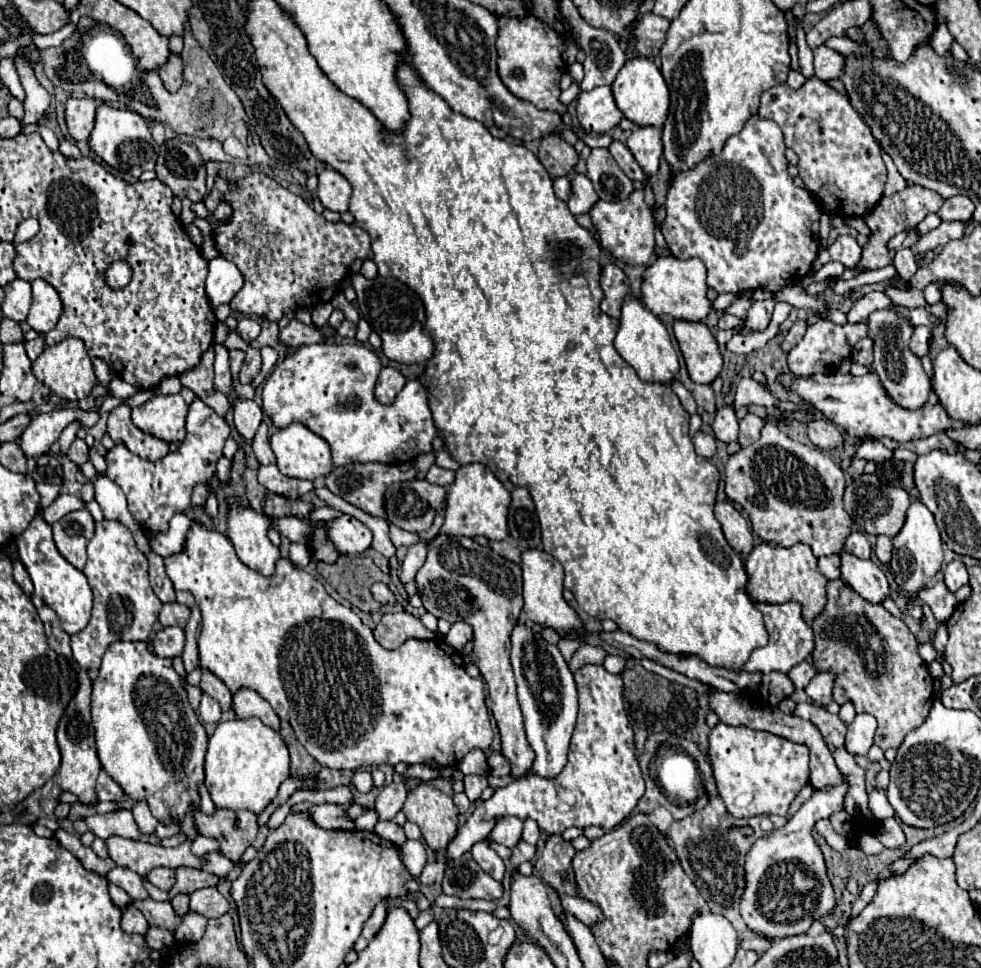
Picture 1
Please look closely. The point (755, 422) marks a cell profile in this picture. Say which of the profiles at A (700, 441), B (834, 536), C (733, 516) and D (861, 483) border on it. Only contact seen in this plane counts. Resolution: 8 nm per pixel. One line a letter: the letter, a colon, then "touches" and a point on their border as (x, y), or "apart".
A: apart
B: touches (756, 440)
C: apart
D: apart

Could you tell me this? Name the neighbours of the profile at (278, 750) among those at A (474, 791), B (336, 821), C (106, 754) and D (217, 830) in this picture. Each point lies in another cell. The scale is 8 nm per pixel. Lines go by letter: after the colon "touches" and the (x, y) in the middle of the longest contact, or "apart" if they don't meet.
A: apart
B: apart
C: touches (203, 760)
D: touches (237, 809)

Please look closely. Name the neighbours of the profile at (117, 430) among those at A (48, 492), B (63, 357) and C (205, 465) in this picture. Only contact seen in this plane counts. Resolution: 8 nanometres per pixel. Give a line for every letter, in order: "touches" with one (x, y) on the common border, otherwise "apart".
A: apart
B: apart
C: touches (138, 455)

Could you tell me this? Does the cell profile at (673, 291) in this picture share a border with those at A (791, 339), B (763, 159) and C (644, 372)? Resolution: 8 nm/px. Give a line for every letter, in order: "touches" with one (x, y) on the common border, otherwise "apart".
A: apart
B: touches (689, 259)
C: touches (648, 309)

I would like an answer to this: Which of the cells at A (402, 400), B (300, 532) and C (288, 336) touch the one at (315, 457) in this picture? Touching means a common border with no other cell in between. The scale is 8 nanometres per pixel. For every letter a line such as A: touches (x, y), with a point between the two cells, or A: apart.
A: touches (316, 435)
B: apart
C: apart

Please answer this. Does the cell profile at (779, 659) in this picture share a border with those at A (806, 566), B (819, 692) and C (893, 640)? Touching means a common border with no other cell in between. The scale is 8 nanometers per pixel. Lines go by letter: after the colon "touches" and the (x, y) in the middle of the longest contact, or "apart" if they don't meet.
A: touches (788, 601)
B: apart
C: touches (813, 638)

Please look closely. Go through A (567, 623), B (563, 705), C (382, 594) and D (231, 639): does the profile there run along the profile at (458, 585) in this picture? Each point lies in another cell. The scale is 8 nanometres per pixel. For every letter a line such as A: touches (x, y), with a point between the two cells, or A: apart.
A: touches (521, 590)
B: touches (517, 697)
C: apart
D: touches (484, 684)

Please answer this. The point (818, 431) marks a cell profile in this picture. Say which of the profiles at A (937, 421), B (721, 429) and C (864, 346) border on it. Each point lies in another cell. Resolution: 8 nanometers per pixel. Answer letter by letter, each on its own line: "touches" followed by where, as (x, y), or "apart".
A: touches (830, 421)
B: apart
C: apart

